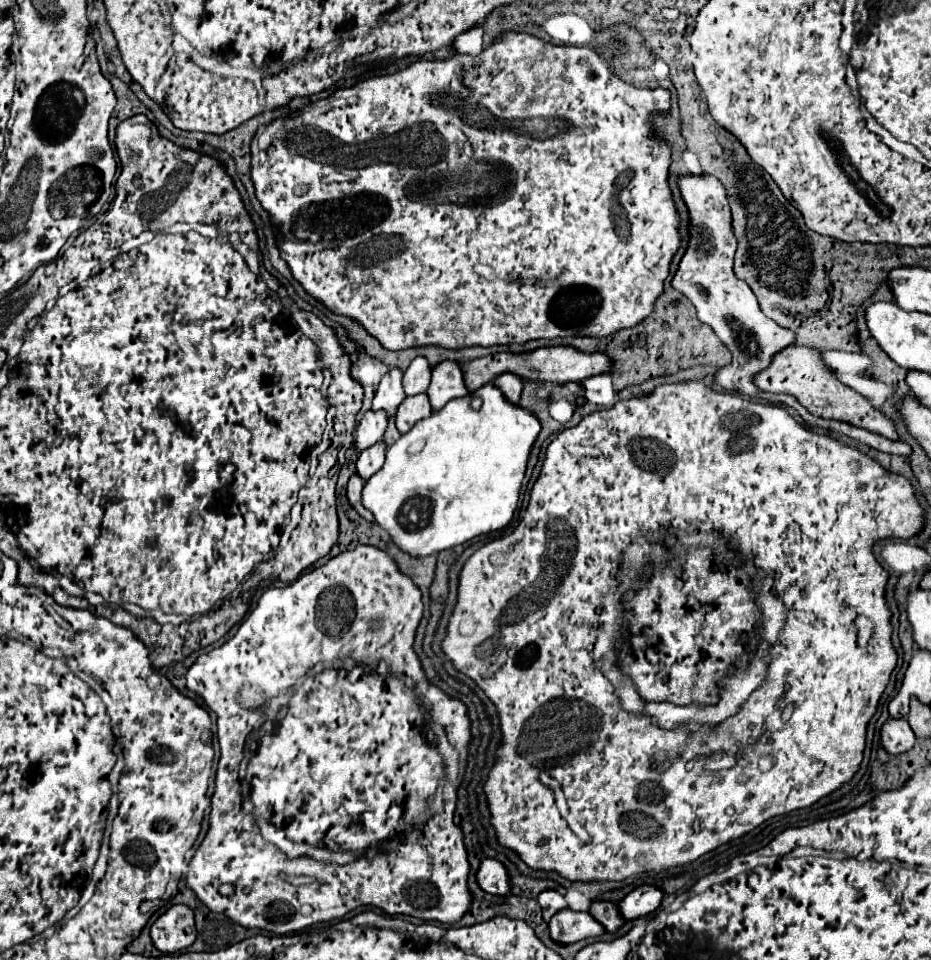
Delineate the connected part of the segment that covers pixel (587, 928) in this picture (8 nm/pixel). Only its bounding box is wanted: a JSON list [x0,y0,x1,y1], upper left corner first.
[549,910,605,944]

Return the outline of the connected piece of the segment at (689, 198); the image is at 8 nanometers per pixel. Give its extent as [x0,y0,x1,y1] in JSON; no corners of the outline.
[671,176,911,456]

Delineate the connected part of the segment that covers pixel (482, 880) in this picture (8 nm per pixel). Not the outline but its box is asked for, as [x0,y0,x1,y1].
[477,858,511,896]

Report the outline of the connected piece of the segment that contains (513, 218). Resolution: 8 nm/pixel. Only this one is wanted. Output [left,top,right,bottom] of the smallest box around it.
[251,32,681,350]

